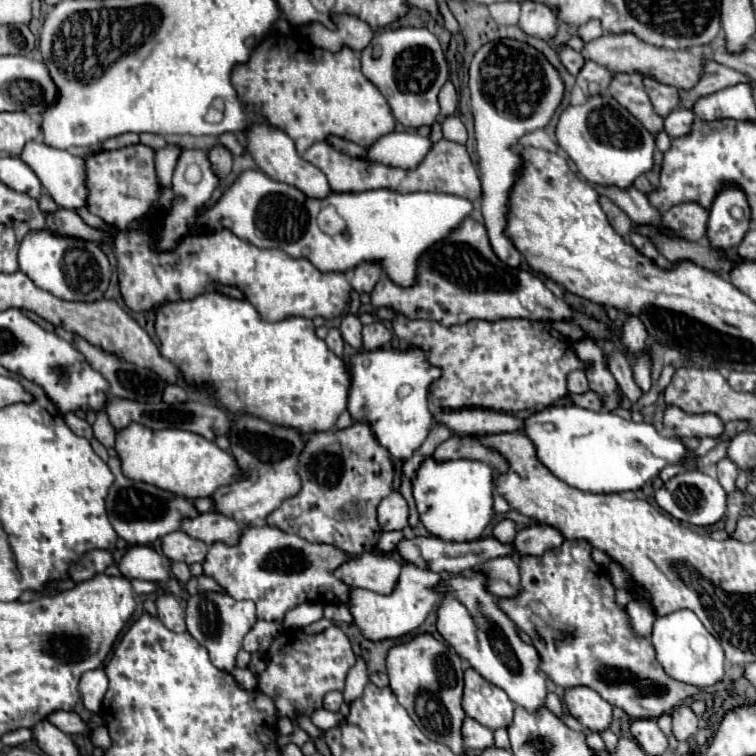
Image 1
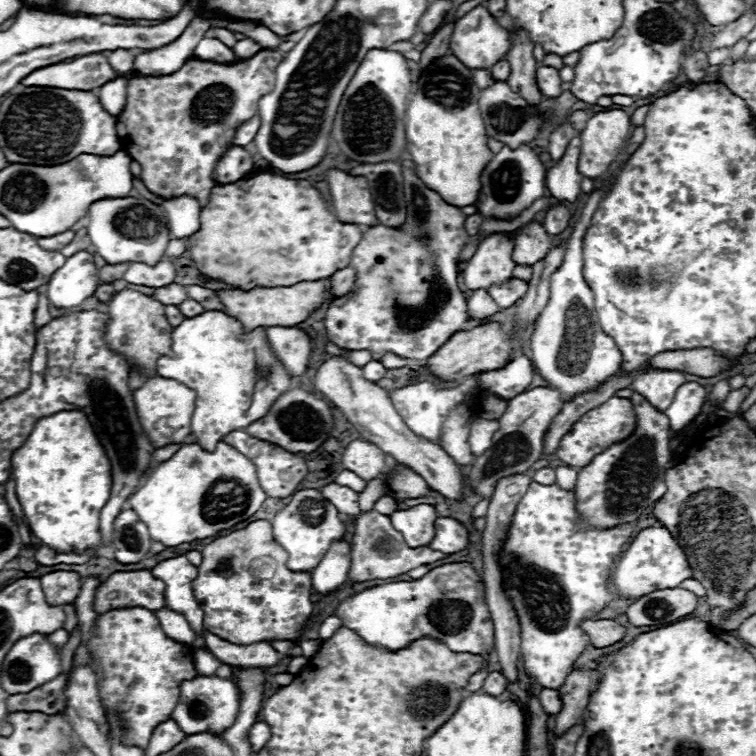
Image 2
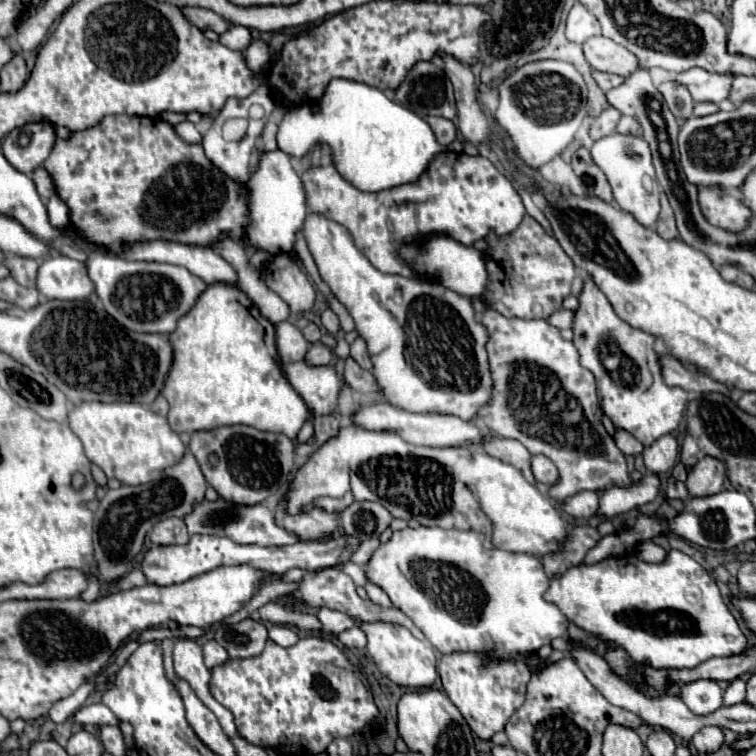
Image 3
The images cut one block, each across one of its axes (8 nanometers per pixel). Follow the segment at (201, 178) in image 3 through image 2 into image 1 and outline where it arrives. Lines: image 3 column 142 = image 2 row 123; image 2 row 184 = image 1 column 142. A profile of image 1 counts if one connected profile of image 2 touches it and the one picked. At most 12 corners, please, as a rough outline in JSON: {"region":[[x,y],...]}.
{"region":[[154,150],[86,158],[88,210],[126,230],[160,196]]}

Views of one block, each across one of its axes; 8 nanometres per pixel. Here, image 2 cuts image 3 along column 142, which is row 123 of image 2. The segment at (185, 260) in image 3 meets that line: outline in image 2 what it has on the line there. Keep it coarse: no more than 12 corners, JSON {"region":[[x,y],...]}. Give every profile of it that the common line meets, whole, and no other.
{"region":[[250,118],[238,126],[232,142],[246,146],[254,140],[260,118]]}

